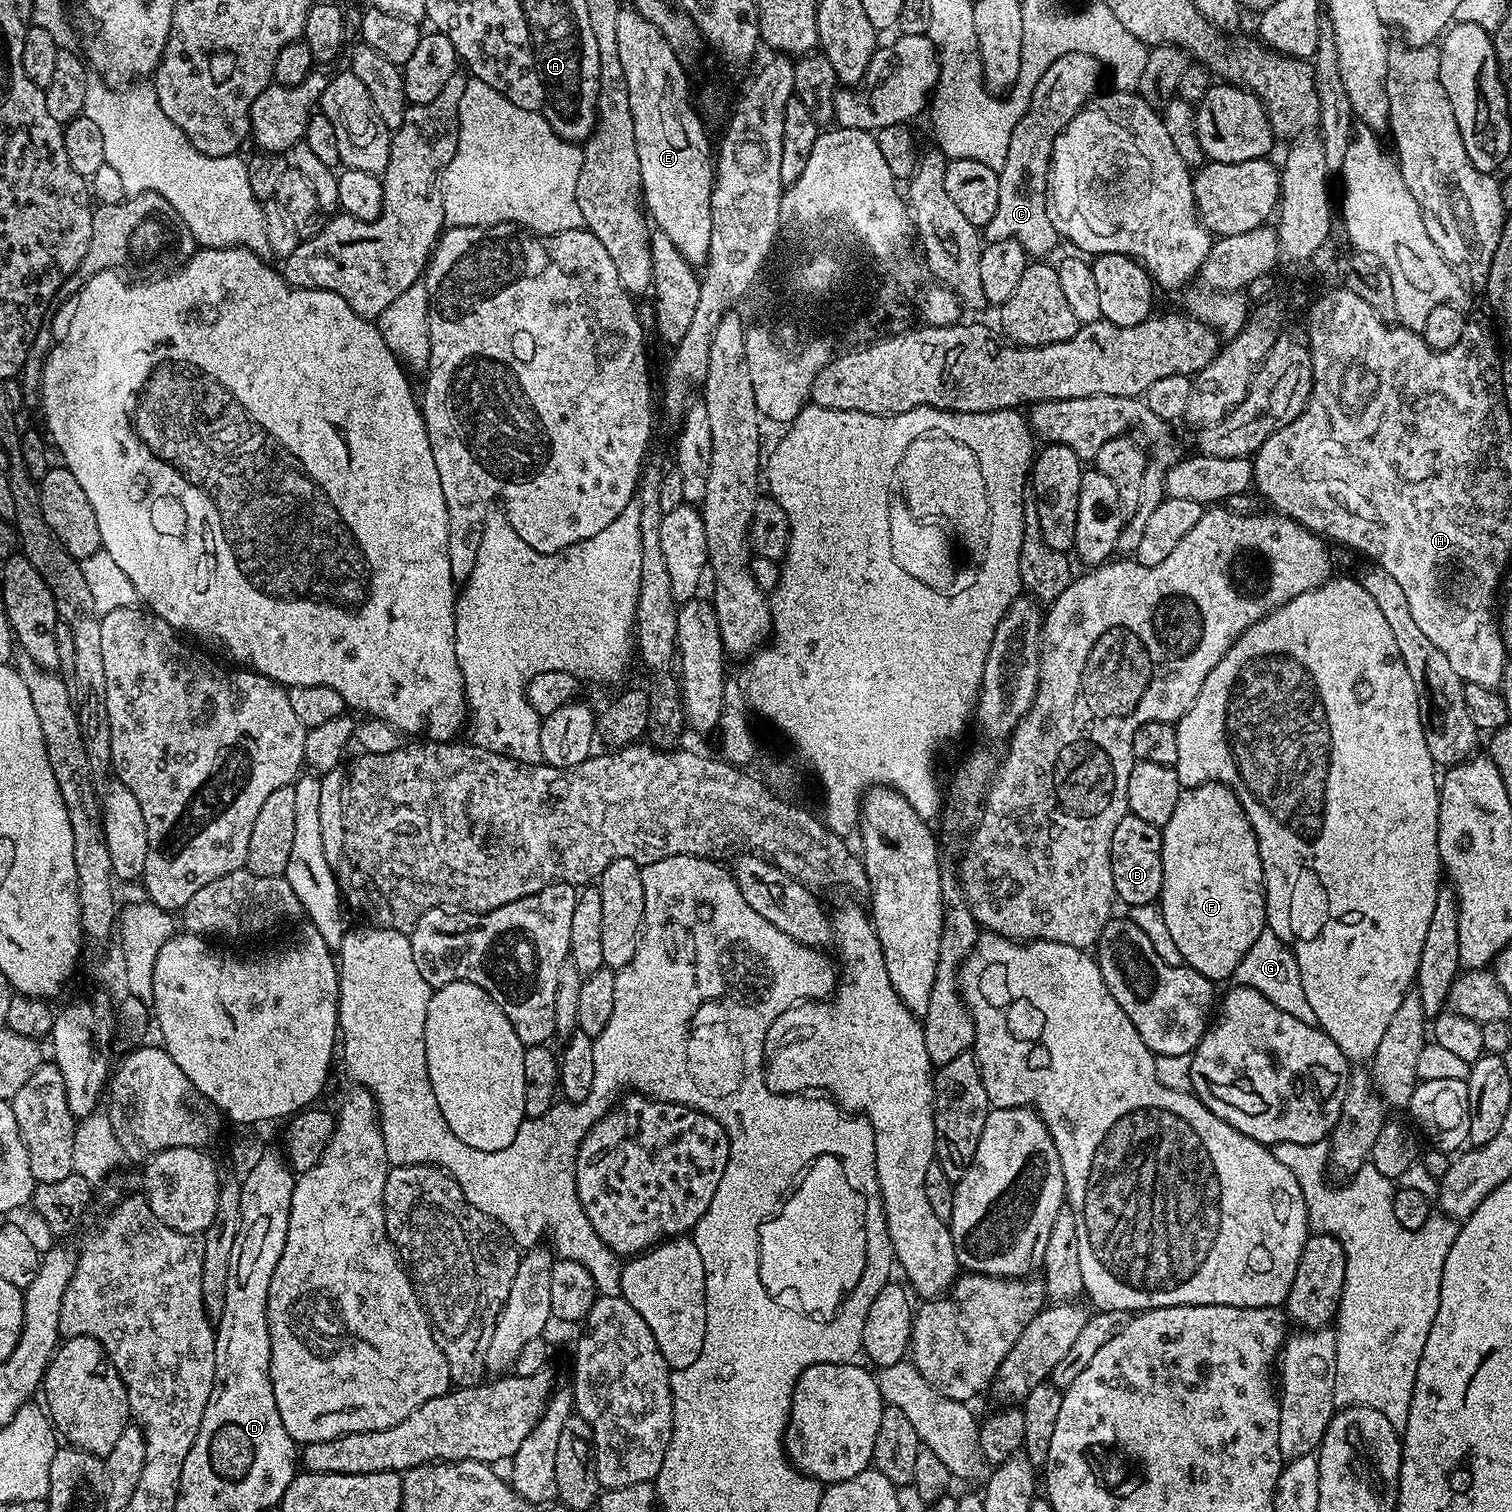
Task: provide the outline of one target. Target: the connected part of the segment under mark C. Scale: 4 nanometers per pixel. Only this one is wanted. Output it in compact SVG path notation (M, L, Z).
M1071 52L1046 70L1034 86L1030 106L1024 117L1010 134L1010 150L1006 150L1006 162L998 170L998 214L982 229L982 236L989 244L1003 240L1016 240L1029 257L1048 258L1056 248L1058 234L1048 210L1048 167L1052 164L1054 138L1082 110L1084 105L1101 91L1099 60L1081 52Z

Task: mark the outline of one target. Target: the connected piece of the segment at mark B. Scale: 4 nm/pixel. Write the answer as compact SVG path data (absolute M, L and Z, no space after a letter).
M1131 814L1124 816L1114 829L1114 838L1110 838L1110 870L1114 874L1114 890L1117 897L1125 900L1128 906L1151 904L1159 901L1162 890L1162 832L1150 822Z

